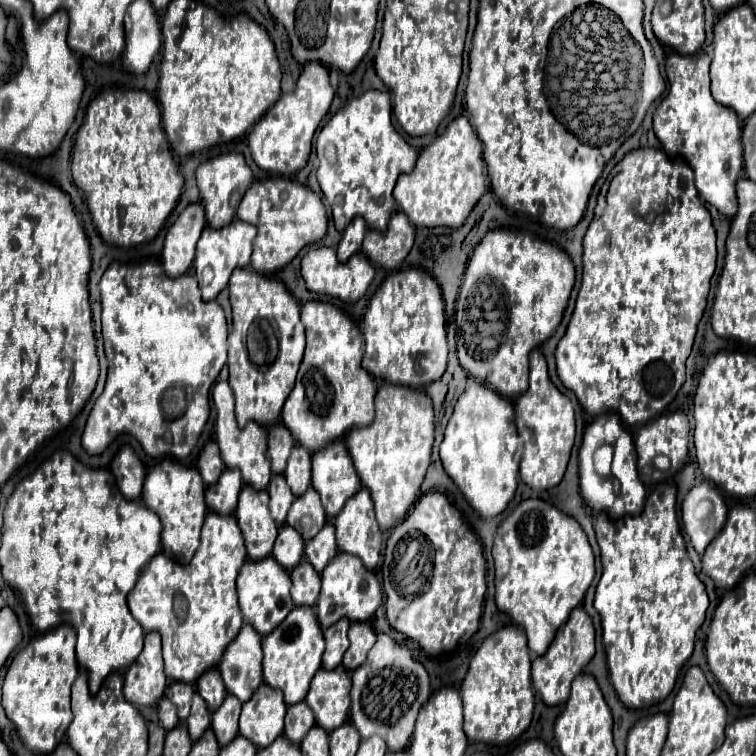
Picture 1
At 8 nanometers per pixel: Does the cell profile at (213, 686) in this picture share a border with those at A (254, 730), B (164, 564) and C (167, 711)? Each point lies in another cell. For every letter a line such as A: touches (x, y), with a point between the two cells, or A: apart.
A: apart
B: touches (204, 673)
C: apart

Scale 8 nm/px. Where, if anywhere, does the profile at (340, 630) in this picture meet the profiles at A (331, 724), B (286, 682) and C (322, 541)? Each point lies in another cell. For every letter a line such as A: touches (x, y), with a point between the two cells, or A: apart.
A: touches (330, 669)
B: touches (324, 648)
C: apart

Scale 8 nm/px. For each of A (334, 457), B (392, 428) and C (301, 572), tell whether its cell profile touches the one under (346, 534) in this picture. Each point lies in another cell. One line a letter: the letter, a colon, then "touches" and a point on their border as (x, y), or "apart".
A: touches (345, 504)
B: touches (374, 511)
C: apart

